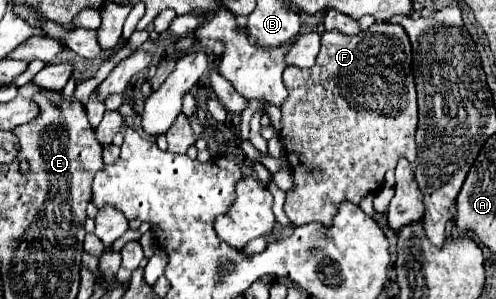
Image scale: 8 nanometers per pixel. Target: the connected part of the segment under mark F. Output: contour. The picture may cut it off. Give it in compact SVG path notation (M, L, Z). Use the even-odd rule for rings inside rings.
M375 22L371 24L365 32L355 34L355 36L347 36L341 34L339 30L331 30L331 32L323 32L321 34L321 52L315 60L315 66L311 68L299 68L299 66L287 66L283 72L283 82L289 90L289 96L285 98L285 102L281 104L281 140L287 152L287 162L293 170L295 176L295 188L291 192L287 192L287 200L285 200L285 214L289 216L289 220L297 226L301 224L309 224L309 222L321 222L321 224L329 224L333 214L337 212L339 204L343 200L349 200L353 204L359 204L361 196L365 196L367 192L377 192L383 184L383 176L387 170L393 170L397 166L399 156L407 156L409 162L415 162L417 156L417 144L415 144L415 130L417 130L417 96L415 96L415 84L413 84L413 52L411 52L411 42L407 38L407 32L403 30L403 26L399 24L387 24L387 22Z

